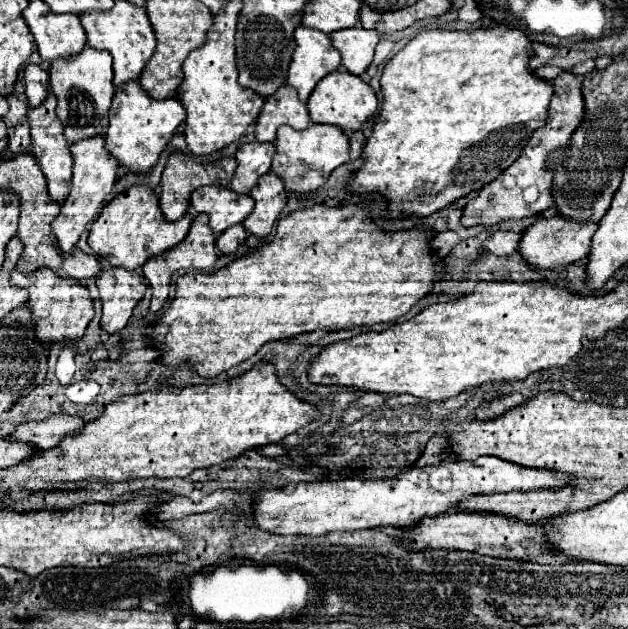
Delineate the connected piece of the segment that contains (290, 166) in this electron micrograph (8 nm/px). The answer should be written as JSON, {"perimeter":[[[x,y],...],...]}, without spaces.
{"perimeter":[[[310,124],[306,130],[294,130],[290,126],[278,128],[276,138],[276,156],[272,160],[270,172],[274,172],[288,192],[294,194],[310,194],[326,184],[330,172],[344,162],[348,162],[348,136],[340,128]]]}

